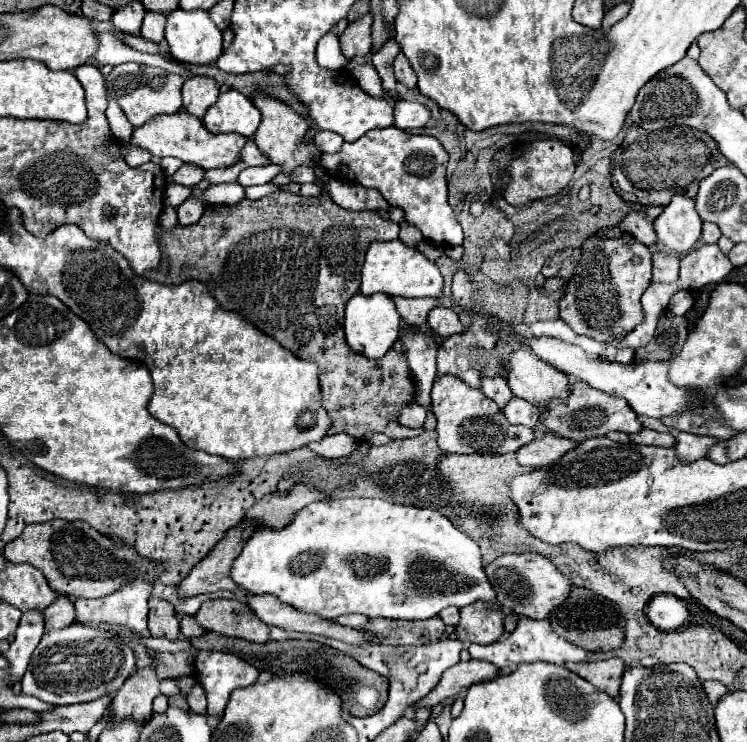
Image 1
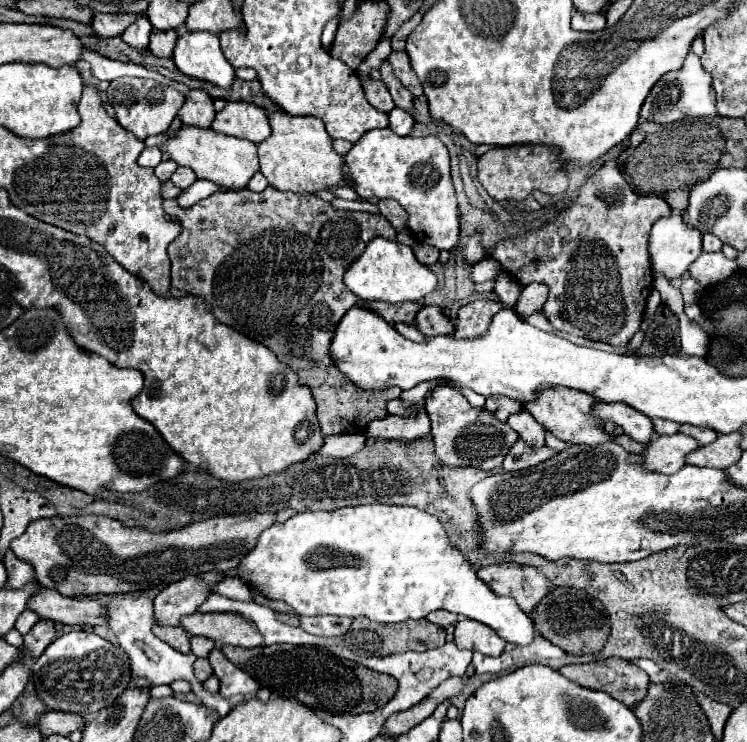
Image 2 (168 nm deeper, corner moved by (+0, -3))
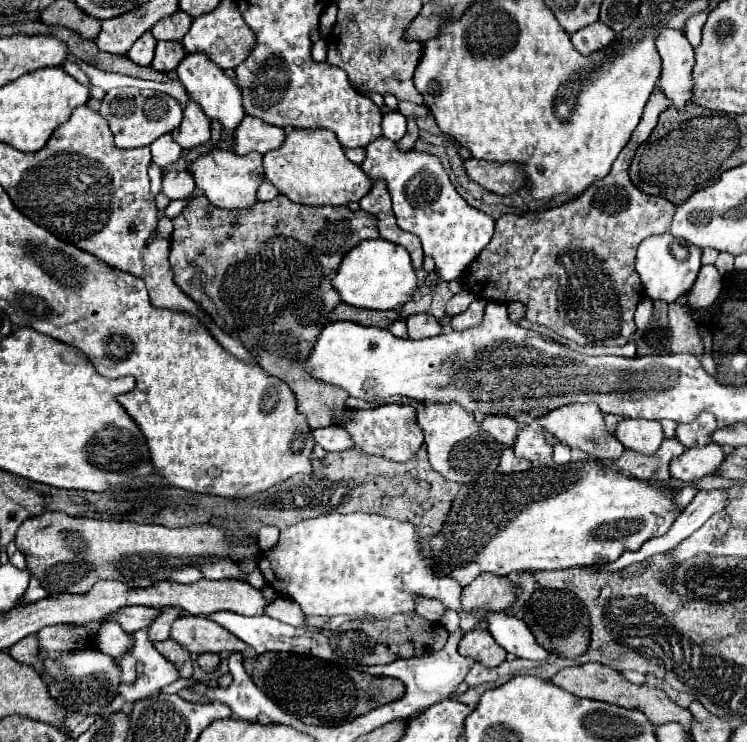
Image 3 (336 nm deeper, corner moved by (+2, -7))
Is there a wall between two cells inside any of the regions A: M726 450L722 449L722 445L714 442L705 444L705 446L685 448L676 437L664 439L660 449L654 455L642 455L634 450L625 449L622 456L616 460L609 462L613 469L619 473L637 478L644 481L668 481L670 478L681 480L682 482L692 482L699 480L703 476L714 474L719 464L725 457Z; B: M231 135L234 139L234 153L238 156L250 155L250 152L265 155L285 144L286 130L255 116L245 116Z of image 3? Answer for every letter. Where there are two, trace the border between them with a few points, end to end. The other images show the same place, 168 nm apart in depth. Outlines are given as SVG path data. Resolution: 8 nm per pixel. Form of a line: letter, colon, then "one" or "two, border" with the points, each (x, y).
A: two, border (685, 448), (681, 454), (669, 462), (668, 471), (671, 477)
B: one

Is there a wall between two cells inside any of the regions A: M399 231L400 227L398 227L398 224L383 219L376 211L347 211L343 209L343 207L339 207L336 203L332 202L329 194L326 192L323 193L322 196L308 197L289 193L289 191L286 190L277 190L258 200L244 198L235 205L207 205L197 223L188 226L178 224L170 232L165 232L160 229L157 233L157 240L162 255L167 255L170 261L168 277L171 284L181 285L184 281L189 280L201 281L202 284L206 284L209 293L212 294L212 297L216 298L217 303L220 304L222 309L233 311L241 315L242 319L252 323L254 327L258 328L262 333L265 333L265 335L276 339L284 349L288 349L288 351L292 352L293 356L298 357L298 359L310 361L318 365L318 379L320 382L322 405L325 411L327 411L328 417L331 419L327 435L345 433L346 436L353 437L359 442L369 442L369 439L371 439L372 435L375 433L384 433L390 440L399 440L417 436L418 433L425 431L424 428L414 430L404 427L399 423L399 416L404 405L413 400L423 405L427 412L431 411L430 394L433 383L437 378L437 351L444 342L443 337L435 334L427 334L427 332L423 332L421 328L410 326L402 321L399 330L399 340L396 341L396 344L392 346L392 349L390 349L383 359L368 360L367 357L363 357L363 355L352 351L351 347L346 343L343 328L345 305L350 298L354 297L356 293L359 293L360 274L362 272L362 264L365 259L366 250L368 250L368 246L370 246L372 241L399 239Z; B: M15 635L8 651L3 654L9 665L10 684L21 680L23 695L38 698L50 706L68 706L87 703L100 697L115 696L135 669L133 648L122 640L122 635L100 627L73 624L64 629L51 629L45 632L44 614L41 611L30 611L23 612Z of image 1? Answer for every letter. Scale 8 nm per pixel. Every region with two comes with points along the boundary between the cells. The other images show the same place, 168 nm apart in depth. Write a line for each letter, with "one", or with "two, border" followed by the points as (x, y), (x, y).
A: two, border (399, 339), (405, 350), (407, 364), (414, 384), (414, 399)
B: two, border (45, 632), (31, 653), (21, 679)

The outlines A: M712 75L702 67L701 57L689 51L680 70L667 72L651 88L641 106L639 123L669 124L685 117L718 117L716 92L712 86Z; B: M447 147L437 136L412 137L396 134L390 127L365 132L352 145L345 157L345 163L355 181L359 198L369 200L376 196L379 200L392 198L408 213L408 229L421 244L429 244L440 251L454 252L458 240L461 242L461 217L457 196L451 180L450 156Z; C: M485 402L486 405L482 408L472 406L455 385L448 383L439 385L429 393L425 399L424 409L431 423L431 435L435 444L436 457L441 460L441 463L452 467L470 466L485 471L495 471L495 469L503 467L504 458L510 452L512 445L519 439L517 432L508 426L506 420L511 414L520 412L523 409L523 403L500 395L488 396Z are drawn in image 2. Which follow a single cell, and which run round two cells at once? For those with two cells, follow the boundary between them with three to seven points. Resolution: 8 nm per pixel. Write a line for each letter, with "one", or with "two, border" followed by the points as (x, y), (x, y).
A: one
B: one
C: two, border (485, 406), (495, 415), (505, 422)

